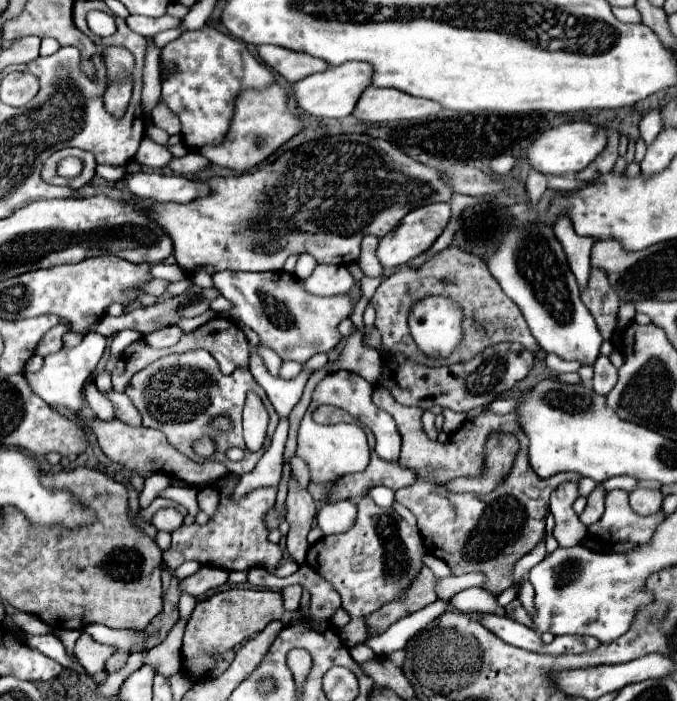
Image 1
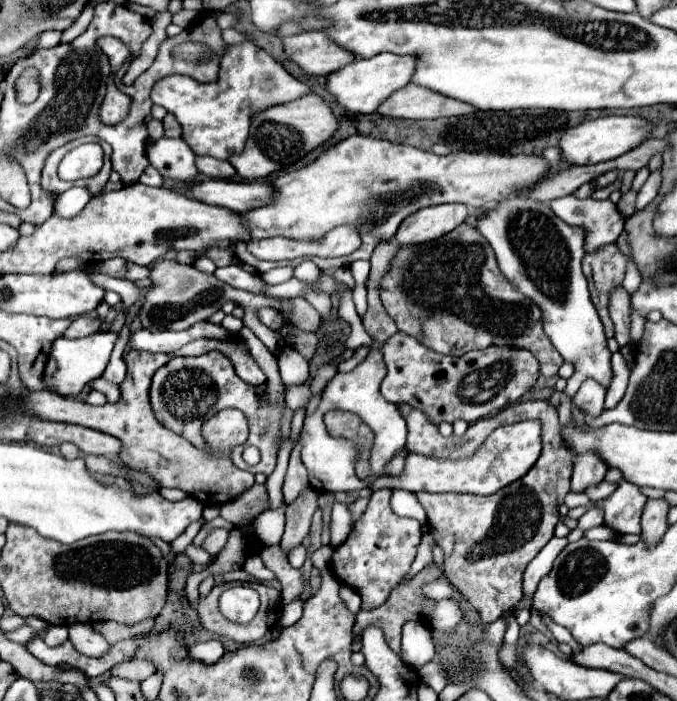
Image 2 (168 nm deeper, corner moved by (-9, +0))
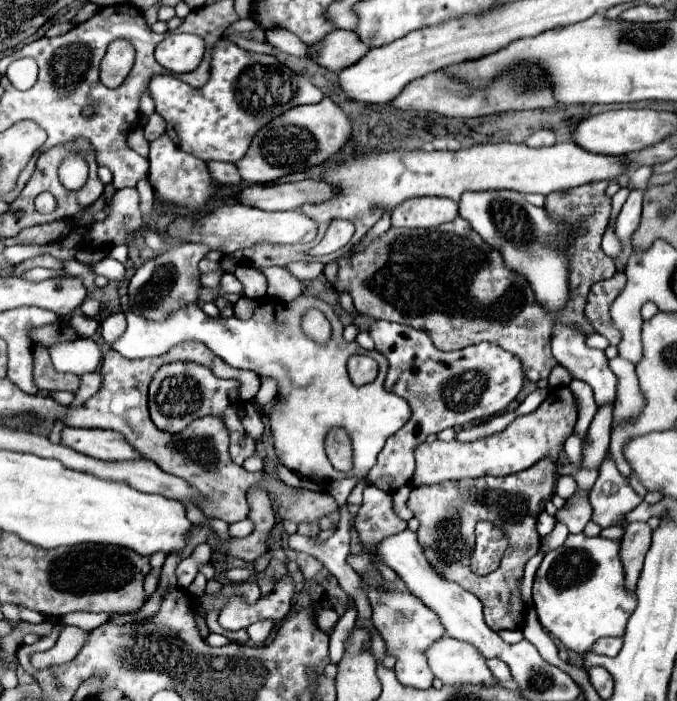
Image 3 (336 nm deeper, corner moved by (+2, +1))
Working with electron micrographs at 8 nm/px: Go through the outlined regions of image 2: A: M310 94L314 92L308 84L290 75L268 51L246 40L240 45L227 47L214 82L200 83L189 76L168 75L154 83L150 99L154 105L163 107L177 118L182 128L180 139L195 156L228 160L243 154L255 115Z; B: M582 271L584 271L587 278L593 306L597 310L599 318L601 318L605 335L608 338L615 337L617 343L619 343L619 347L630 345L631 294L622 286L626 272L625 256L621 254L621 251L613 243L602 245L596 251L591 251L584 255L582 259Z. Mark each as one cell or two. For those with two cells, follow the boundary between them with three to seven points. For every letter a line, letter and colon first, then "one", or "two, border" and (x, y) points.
A: one
B: two, border (621, 286), (616, 286), (610, 292), (607, 305), (608, 314), (613, 324), (614, 336)

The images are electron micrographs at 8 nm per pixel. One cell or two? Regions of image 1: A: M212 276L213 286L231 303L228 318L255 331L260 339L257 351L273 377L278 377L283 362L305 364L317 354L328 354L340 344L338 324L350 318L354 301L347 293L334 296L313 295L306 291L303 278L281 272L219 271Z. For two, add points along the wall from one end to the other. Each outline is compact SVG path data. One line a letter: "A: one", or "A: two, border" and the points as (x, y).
A: two, border (259, 346), (270, 348), (283, 361)

